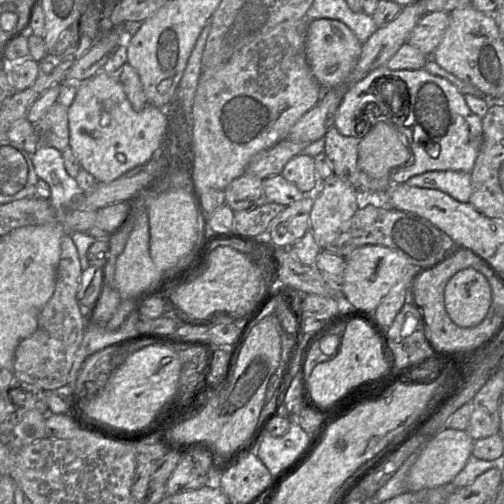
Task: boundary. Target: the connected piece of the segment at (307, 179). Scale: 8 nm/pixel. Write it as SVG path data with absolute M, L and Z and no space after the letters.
M304 153L287 162L281 175L306 195L313 195L320 185L315 171L314 157Z

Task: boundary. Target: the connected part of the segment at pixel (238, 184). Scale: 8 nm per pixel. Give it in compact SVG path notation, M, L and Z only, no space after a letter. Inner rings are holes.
M246 173L233 180L224 192L225 204L234 212L252 210L268 202L262 180Z

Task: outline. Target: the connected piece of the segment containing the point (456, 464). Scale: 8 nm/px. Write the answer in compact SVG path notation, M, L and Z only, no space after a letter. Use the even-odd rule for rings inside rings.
M444 428L432 436L408 475L408 490L417 492L451 483L472 455L474 440L463 430Z

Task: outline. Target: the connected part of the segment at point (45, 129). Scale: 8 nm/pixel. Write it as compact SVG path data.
M54 103L34 125L39 145L49 145L63 152L69 146L68 107Z

